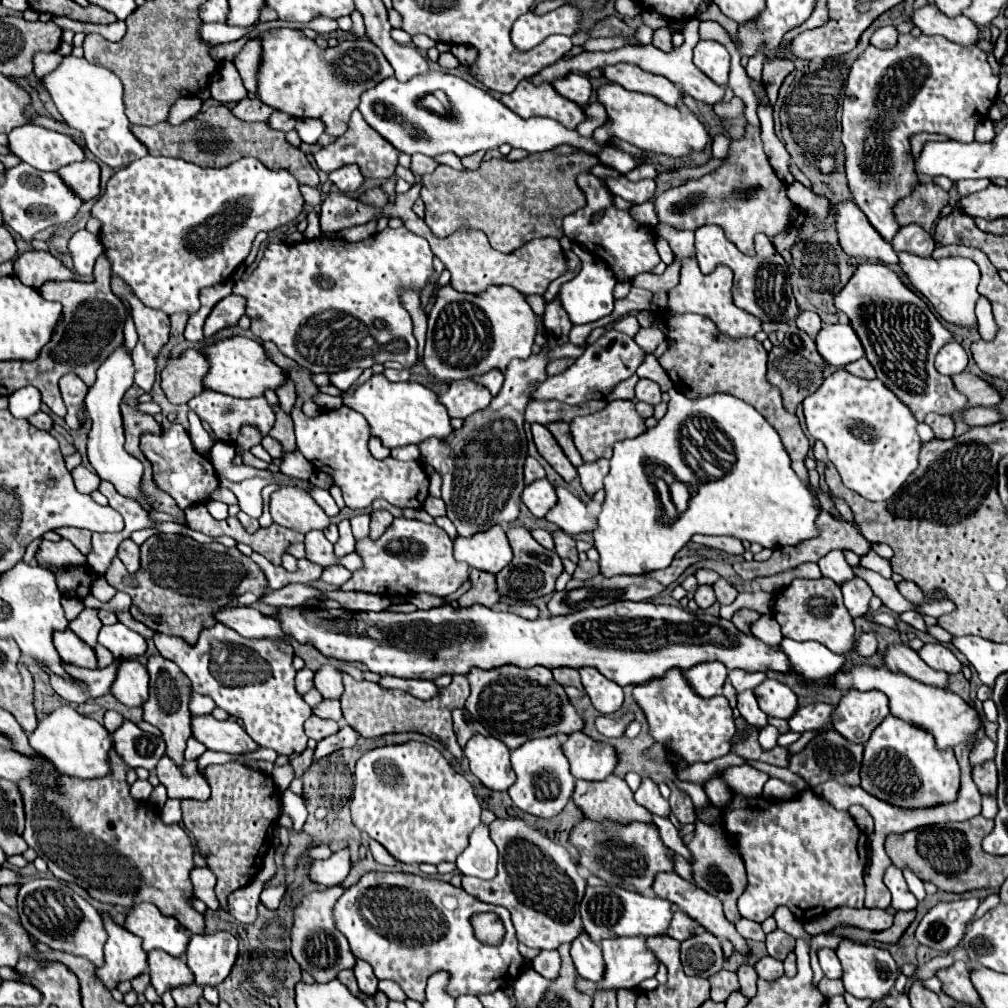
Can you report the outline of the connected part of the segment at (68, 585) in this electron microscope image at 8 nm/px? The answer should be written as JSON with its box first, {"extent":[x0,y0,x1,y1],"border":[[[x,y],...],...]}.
{"extent":[50,566,98,598],"border":[[[80,566],[80,568],[52,568],[50,570],[56,574],[56,584],[62,592],[62,596],[70,596],[70,598],[86,598],[90,594],[92,584],[98,580],[98,574],[88,566]]]}

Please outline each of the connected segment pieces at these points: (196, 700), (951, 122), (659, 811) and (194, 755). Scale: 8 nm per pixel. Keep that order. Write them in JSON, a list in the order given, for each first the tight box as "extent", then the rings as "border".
[{"extent":[190,692,214,716],"border":[[[192,692],[192,696],[190,696],[190,712],[194,714],[194,716],[200,716],[200,714],[210,714],[212,710],[214,710],[214,700],[212,698],[208,698],[208,696],[200,696],[200,694],[196,694],[196,692]]]},{"extent":[842,34,998,240],"border":[[[900,34],[898,42],[890,50],[868,46],[852,64],[846,94],[842,102],[842,142],[846,146],[846,176],[850,192],[866,214],[870,224],[880,232],[884,240],[892,240],[898,232],[892,206],[896,200],[908,196],[918,178],[912,166],[908,138],[916,132],[942,132],[948,138],[960,142],[974,140],[974,128],[988,116],[990,106],[998,96],[998,76],[986,60],[986,52],[978,46],[968,48],[954,44],[942,36],[912,36]]]},{"extent":[634,778,670,818],"border":[[[644,778],[642,780],[642,786],[634,792],[634,800],[644,806],[648,812],[656,814],[656,816],[662,816],[662,818],[668,818],[670,816],[670,806],[668,806],[668,800],[664,800],[658,792],[658,786],[650,780],[650,778]]]},{"extent":[184,738,206,760],"border":[[[190,738],[184,756],[186,756],[186,760],[198,760],[204,752],[206,752],[206,746],[202,742],[198,742],[196,738]]]}]

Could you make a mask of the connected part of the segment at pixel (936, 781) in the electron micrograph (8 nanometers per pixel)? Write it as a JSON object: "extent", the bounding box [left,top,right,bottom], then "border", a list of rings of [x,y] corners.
{"extent":[860,716,960,810],"border":[[[888,716],[864,744],[860,786],[902,810],[934,808],[958,798],[960,766],[952,750],[938,750],[934,736],[896,716]]]}

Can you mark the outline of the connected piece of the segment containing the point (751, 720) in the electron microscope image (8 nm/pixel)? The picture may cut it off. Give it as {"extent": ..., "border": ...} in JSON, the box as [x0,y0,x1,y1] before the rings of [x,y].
{"extent":[736,690,768,728],"border":[[[748,690],[748,692],[740,692],[736,698],[738,698],[738,706],[736,706],[736,708],[738,708],[740,716],[742,716],[748,724],[764,728],[768,716],[758,708],[758,702],[756,702],[754,692],[752,692],[752,690]]]}

